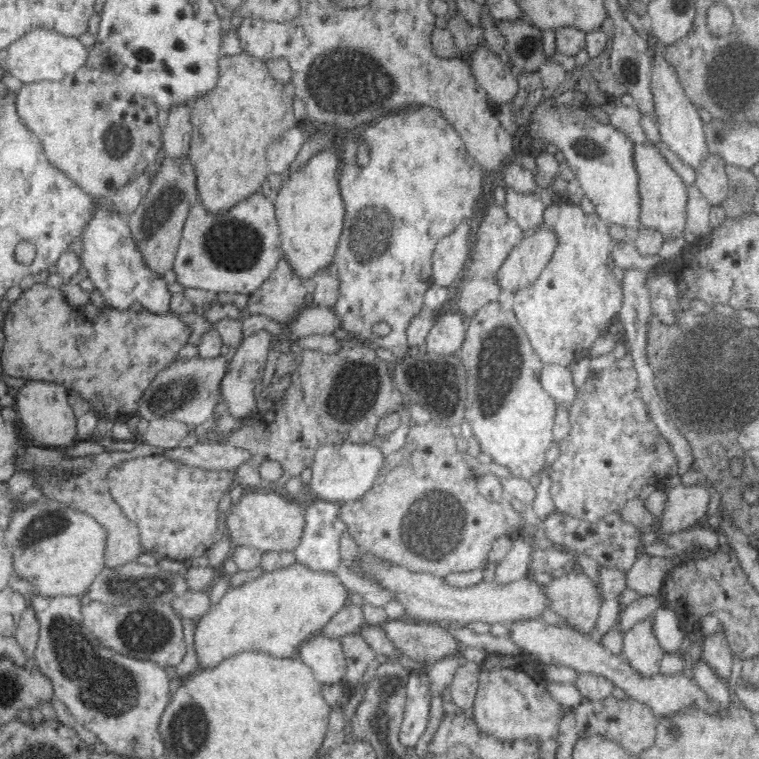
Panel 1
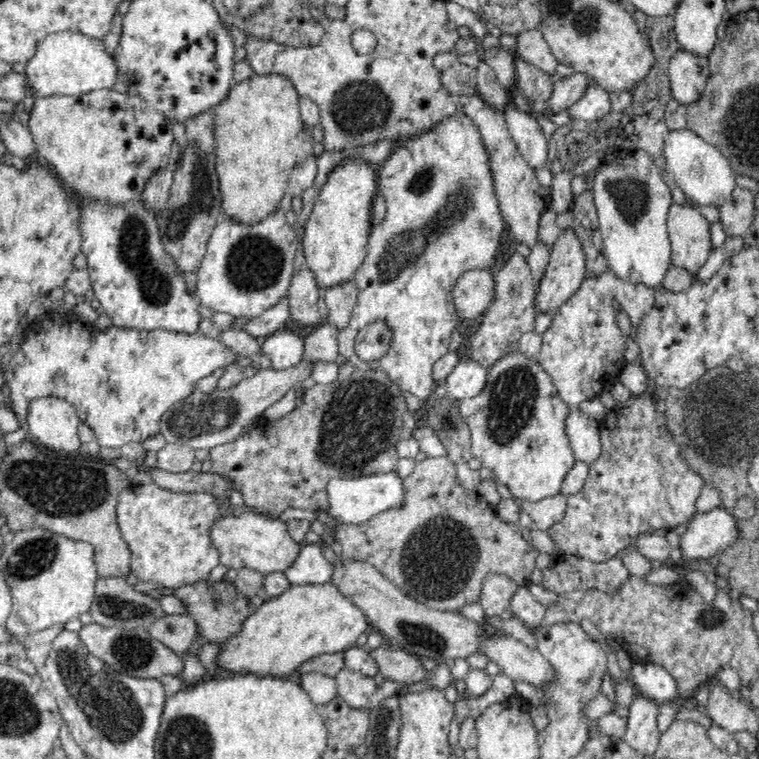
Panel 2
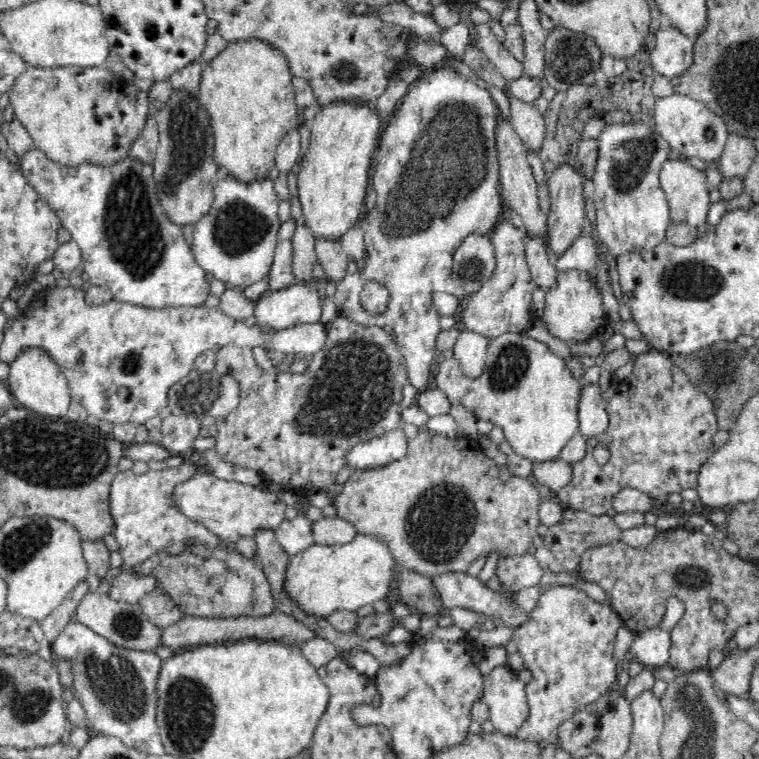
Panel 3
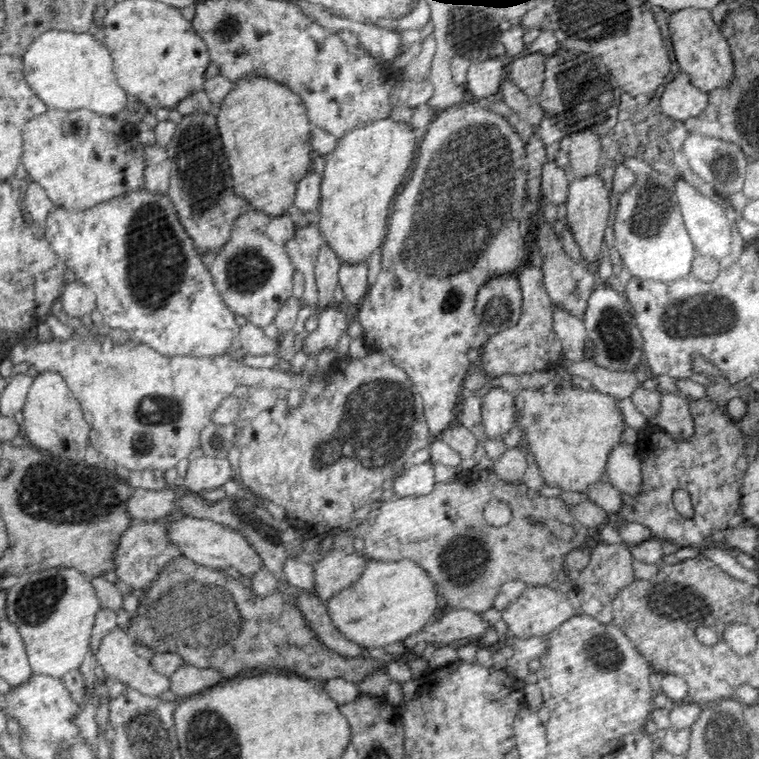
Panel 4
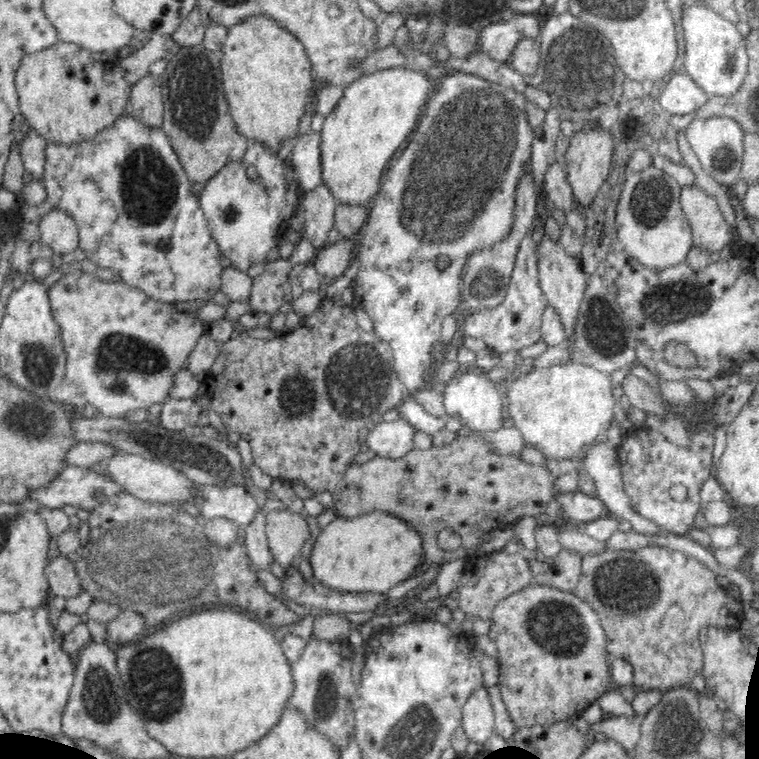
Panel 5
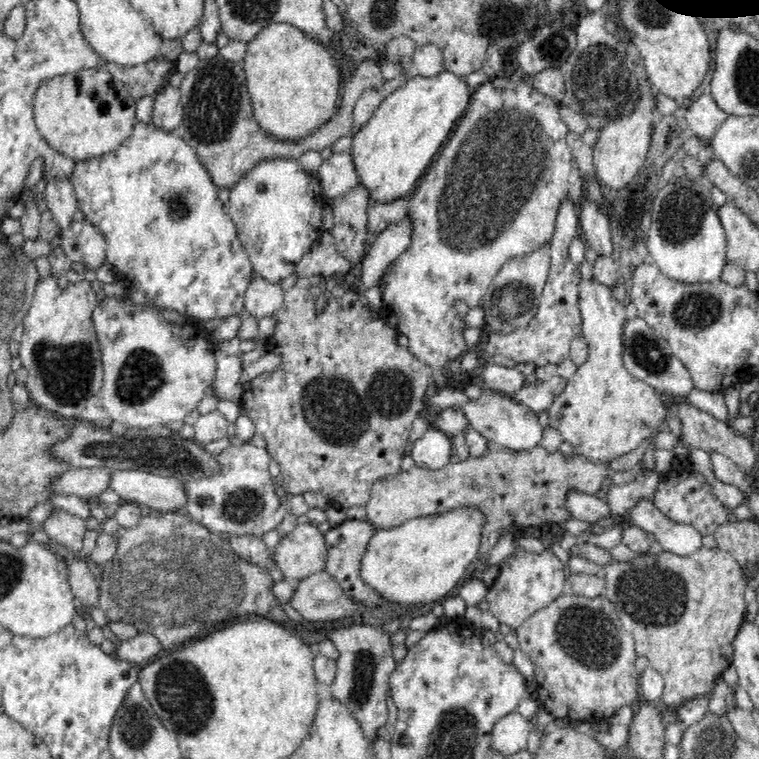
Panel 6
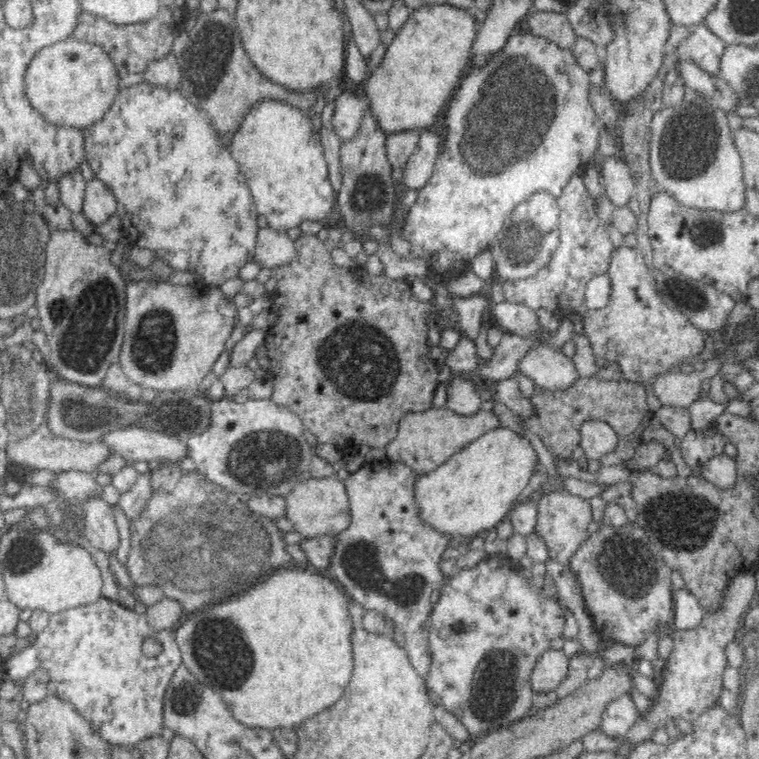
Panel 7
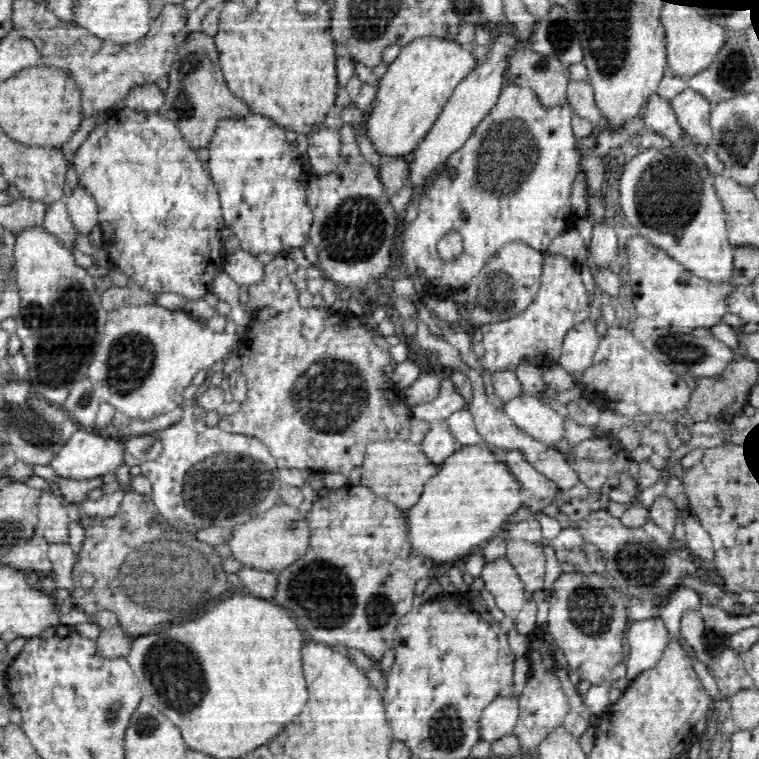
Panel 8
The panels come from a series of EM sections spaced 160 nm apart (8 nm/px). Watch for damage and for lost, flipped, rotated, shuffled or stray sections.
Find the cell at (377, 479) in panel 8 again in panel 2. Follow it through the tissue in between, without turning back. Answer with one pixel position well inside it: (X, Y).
(437, 547)

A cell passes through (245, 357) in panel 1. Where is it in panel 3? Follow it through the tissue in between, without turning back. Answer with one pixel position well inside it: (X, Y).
(299, 304)

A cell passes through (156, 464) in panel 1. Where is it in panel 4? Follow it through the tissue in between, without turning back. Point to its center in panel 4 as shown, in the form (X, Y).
(146, 550)

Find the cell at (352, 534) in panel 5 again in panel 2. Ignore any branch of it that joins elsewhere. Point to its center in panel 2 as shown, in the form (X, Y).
(283, 633)

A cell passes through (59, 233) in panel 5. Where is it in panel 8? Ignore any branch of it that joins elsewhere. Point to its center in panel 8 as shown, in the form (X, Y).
(83, 212)

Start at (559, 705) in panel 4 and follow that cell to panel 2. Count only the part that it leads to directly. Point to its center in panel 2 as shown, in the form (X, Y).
(579, 663)

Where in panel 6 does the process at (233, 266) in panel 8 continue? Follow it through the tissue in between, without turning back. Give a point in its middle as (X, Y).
(263, 299)

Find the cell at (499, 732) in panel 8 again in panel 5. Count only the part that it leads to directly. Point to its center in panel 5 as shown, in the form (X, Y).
(480, 723)

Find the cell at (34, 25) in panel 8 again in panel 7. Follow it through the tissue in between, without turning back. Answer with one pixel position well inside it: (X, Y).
(134, 47)

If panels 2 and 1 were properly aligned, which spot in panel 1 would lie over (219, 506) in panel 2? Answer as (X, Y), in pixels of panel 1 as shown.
(215, 479)

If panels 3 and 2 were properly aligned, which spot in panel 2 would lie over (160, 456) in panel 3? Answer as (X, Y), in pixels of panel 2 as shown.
(165, 481)

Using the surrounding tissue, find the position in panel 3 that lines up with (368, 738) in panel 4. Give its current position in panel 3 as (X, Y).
(343, 697)

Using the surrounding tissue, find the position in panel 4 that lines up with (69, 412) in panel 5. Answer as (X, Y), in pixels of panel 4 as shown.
(100, 475)

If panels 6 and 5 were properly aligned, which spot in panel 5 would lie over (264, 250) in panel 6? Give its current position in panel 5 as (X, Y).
(241, 232)

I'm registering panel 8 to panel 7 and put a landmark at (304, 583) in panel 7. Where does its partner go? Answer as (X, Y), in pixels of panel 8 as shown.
(263, 615)

